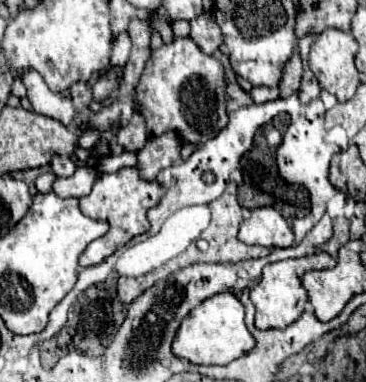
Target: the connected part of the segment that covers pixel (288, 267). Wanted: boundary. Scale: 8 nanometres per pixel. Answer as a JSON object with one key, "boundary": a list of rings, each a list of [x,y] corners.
{"boundary":[[[317,252],[317,254],[305,256],[305,258],[267,264],[263,268],[261,282],[255,288],[251,288],[251,302],[257,308],[255,326],[259,330],[269,330],[269,328],[287,328],[289,324],[293,324],[303,314],[305,304],[307,304],[307,294],[301,286],[301,276],[309,270],[325,270],[325,268],[333,268],[333,266],[335,266],[335,260],[325,252]]]}

